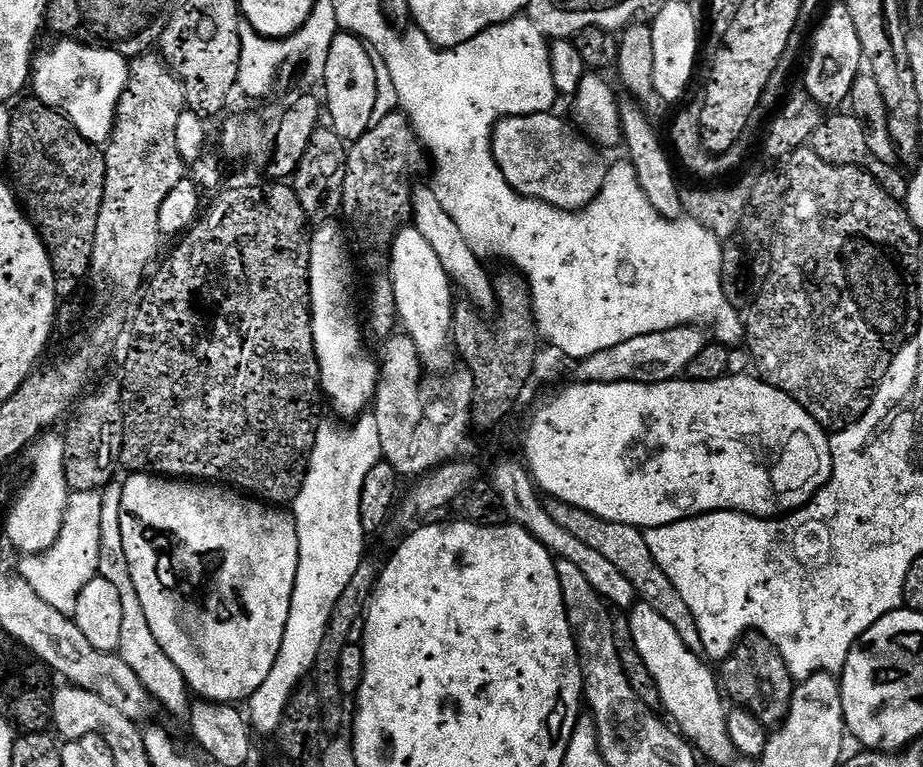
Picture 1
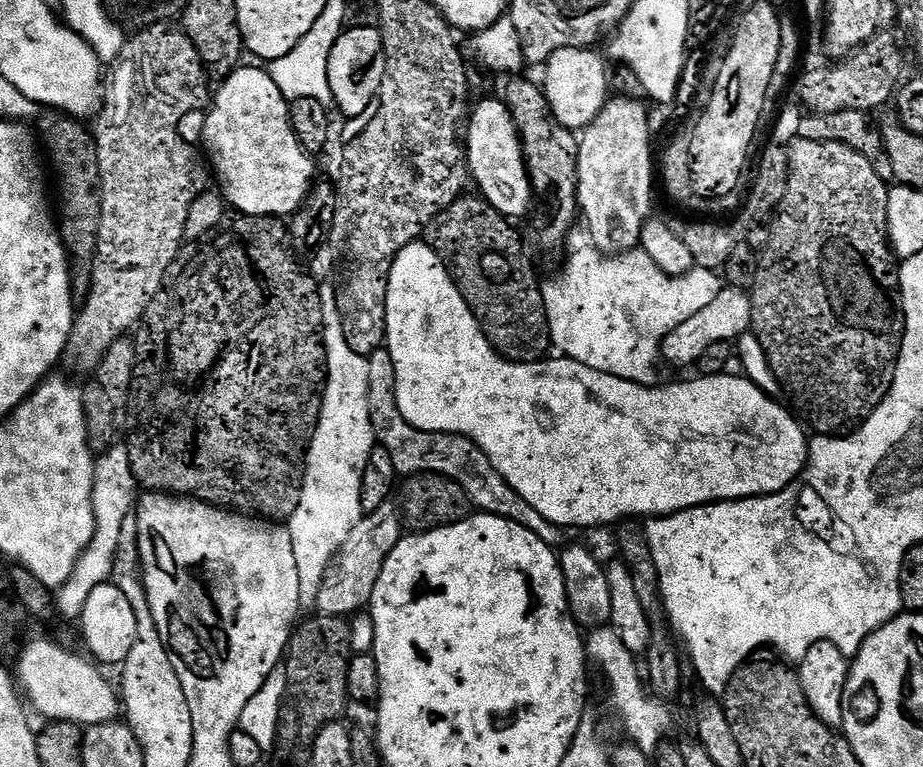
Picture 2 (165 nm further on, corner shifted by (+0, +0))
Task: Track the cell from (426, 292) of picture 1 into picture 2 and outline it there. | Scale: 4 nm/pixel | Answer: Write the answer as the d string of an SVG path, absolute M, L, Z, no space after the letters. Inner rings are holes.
M417 242L402 249L396 255L396 261L390 270L386 294L386 347L392 353L396 375L396 401L402 418L406 418L410 426L423 432L450 432L456 436L470 437L490 458L490 462L498 470L498 474L502 474L504 481L526 503L534 506L534 510L538 510L542 518L556 524L561 530L576 527L596 528L599 524L615 525L629 518L669 516L687 508L698 508L701 504L717 504L720 500L745 500L751 496L769 496L801 479L804 465L808 463L810 440L807 435L804 437L805 425L787 407L784 409L778 401L772 400L776 398L763 392L755 382L743 374L697 375L696 380L684 380L681 384L668 384L665 388L660 388L661 386L623 380L614 374L594 370L582 362L567 358L545 358L535 362L517 362L505 358L488 341L471 306L464 300L460 287L448 272L448 267L427 242Z

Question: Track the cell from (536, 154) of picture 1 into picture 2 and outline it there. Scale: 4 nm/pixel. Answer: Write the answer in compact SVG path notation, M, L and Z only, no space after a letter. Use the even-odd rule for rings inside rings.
M498 98L484 100L480 105L471 109L466 121L466 155L468 158L468 170L474 184L477 184L479 195L494 206L503 216L517 218L524 216L534 204L534 193L532 190L532 179L528 177L528 167L524 161L524 147L520 141L520 135L516 129L514 118L510 110Z

